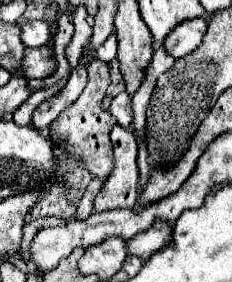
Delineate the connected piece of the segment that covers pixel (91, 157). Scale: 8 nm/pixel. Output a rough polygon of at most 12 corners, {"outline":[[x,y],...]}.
{"outline":[[87,62],[83,94],[51,124],[87,170],[107,178],[115,126],[101,100],[109,66]]}

